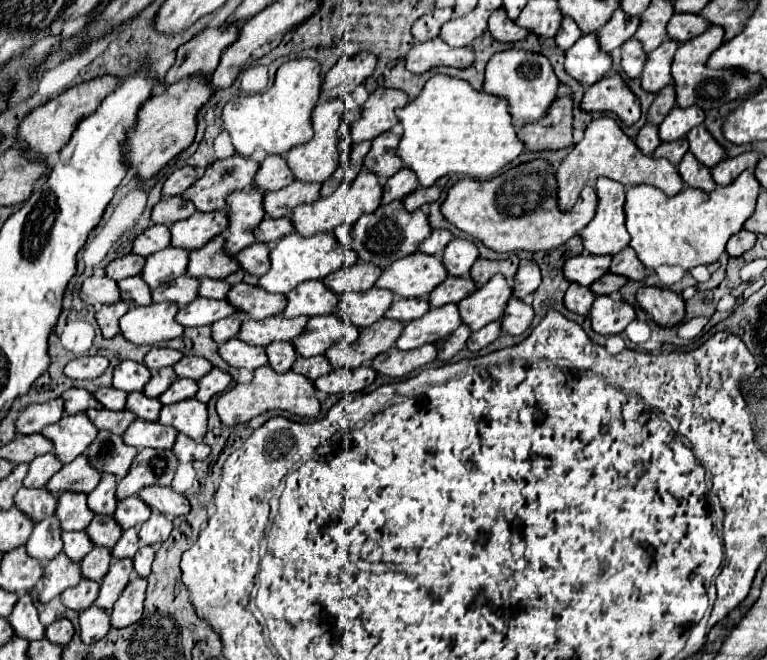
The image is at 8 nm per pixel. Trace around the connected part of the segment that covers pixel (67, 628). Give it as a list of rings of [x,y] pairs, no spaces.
[[[60,618],[54,620],[48,628],[46,628],[46,638],[54,644],[68,644],[68,640],[72,640],[74,636],[74,626],[68,618]]]

